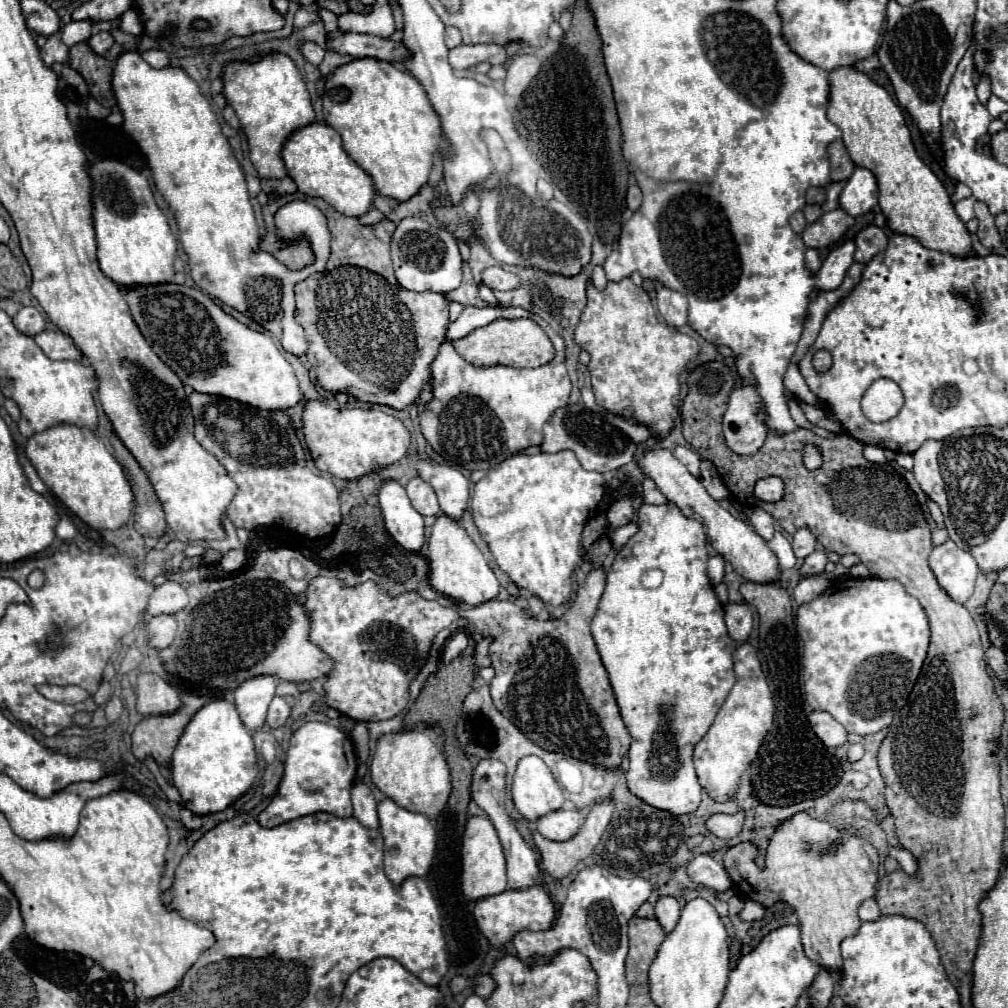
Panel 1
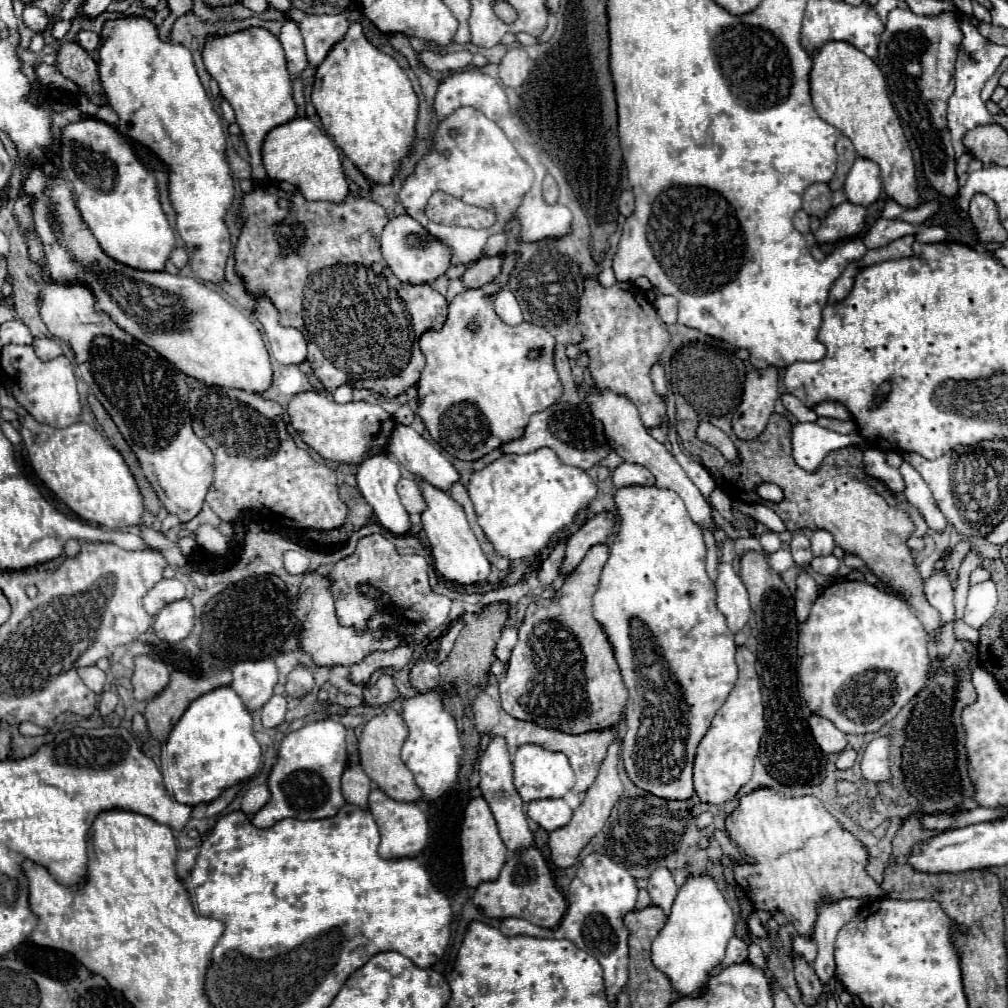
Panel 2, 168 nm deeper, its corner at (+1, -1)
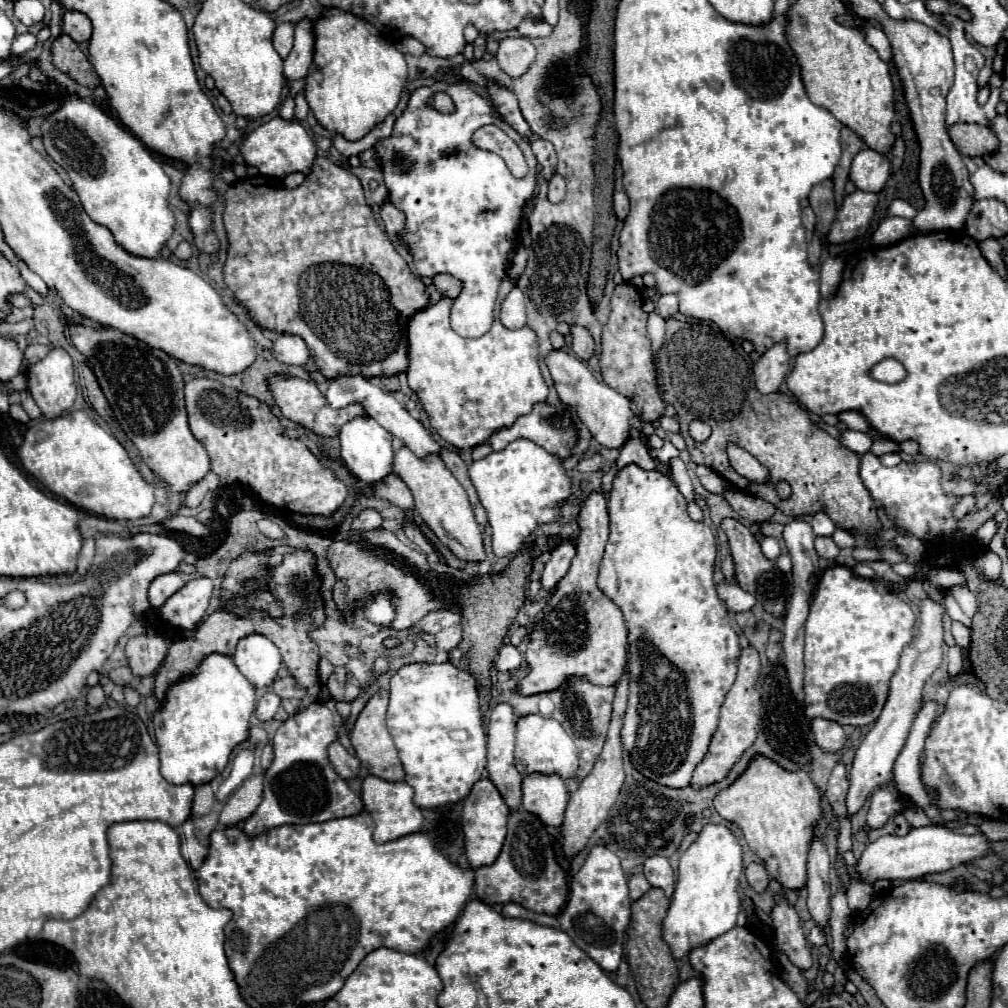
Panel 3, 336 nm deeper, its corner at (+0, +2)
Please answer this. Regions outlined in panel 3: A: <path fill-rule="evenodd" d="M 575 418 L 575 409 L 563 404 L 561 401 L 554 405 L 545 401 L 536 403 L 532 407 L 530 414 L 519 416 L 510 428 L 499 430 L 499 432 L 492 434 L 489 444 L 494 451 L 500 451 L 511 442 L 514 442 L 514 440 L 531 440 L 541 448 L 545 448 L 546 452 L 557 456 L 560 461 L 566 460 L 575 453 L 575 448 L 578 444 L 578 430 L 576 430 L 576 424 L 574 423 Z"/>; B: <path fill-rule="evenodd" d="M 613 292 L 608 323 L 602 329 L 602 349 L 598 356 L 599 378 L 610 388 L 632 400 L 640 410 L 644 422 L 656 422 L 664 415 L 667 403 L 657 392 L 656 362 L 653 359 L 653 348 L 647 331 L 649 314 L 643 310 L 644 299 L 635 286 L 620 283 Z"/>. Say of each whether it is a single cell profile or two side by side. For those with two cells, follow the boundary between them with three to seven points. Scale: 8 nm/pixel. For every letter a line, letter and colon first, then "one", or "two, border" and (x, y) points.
A: one
B: one

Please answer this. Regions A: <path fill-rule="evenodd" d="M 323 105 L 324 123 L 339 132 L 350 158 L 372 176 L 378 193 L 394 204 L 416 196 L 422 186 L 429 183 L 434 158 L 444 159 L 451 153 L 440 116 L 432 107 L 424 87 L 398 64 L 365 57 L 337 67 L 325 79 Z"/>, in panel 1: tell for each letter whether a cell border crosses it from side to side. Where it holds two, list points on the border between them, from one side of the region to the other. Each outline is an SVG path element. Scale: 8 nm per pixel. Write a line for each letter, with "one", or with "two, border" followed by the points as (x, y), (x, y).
A: one

